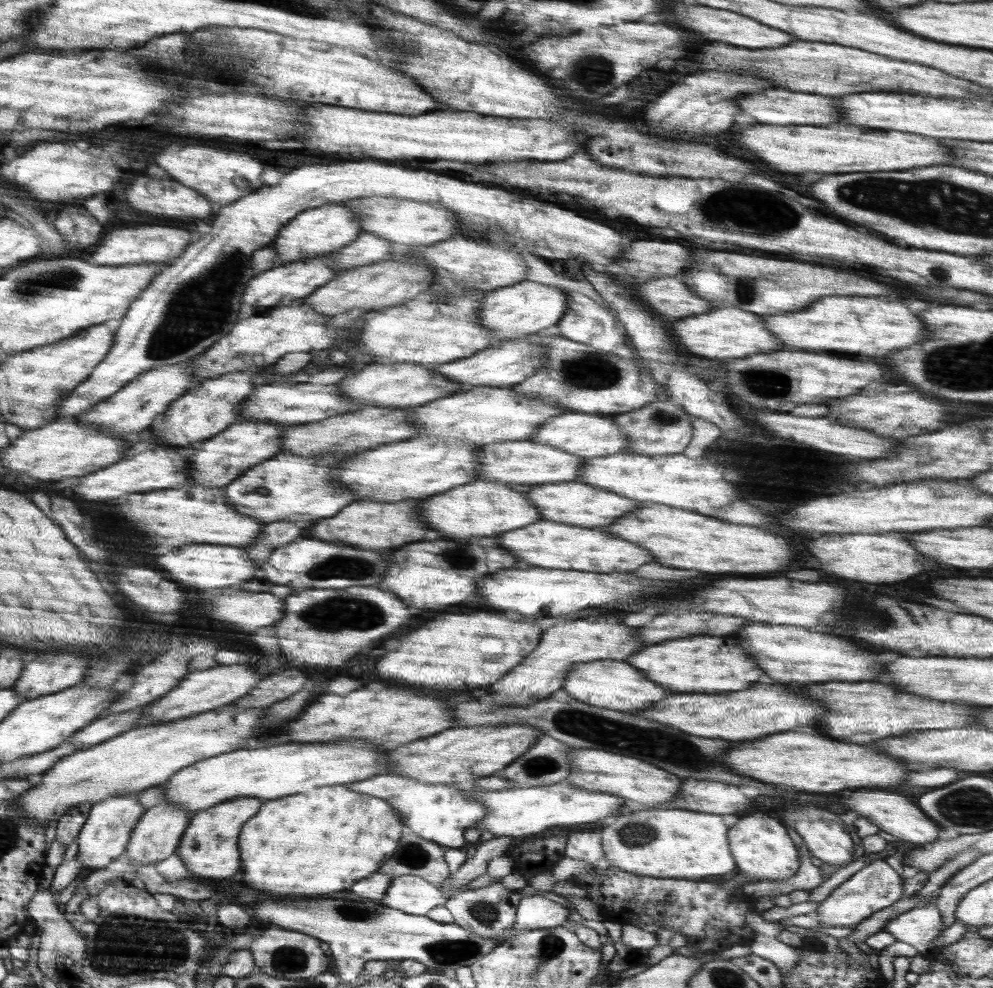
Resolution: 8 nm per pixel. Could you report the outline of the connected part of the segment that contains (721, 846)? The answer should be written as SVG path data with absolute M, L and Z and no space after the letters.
M640 810L628 816L614 818L614 824L604 828L603 851L612 866L656 878L708 878L736 872L736 862L728 848L728 826L718 814L700 814L692 810Z

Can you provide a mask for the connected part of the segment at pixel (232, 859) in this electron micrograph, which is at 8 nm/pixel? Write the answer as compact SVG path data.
M236 797L236 799L220 803L208 810L200 811L193 817L179 849L180 855L186 859L194 876L230 878L238 872L240 868L240 852L238 852L240 830L246 821L262 808L263 803L258 797Z

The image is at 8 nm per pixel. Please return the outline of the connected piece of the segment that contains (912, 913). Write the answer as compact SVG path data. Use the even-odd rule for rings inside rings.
M928 903L888 920L882 930L890 932L898 941L908 942L918 949L920 955L925 956L931 951L930 942L944 928L942 913L935 903Z

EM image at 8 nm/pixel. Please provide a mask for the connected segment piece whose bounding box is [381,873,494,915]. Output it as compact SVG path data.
M484 873L482 876L469 882L467 887L462 886L454 892L444 894L439 887L434 884L412 875L393 878L381 901L384 905L403 910L406 914L426 915L436 906L445 905L451 900L452 895L466 891L466 889L476 889L494 883L492 876Z

